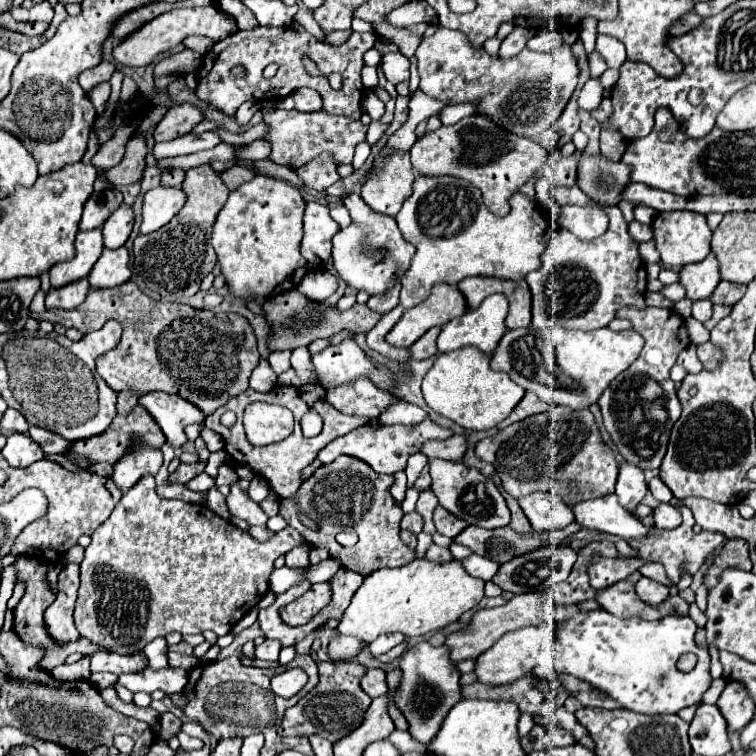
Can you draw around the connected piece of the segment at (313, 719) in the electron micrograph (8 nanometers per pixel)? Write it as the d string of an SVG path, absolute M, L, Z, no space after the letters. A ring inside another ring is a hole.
M318 661L320 683L302 697L294 707L290 707L278 727L278 735L282 737L310 737L320 735L330 743L340 741L360 727L364 715L372 703L372 699L362 691L360 679L366 673L366 667L356 661Z

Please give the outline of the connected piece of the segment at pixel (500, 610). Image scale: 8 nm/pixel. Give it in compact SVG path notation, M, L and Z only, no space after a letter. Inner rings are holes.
M520 593L518 597L512 597L506 605L502 607L494 607L494 609L480 609L472 615L470 623L460 629L454 631L446 637L446 647L450 651L450 659L454 663L458 661L466 661L466 659L474 659L478 657L482 651L490 649L504 633L508 631L516 631L528 625L536 625L536 621L540 621L540 603L542 603L542 593Z

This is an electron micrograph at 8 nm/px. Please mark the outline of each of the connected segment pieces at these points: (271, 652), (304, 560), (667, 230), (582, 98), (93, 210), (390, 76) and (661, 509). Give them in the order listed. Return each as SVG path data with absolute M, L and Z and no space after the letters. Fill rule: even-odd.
M264 641L262 645L256 647L256 659L264 659L264 661L276 661L278 653L280 653L282 645L278 641Z
M302 543L298 547L294 547L290 551L290 555L286 555L286 565L288 567L308 567L308 545Z
M664 211L658 213L652 221L654 243L658 253L662 255L662 263L666 267L682 267L688 263L702 261L710 253L710 237L712 231L706 223L706 217L694 211Z
M588 79L586 85L582 87L580 95L578 95L578 107L584 111L592 111L600 105L602 101L602 85L598 83L598 79Z
M104 179L94 181L94 191L84 203L84 213L80 219L80 231L92 231L104 225L104 221L122 205L122 193Z
M386 53L382 57L382 69L390 83L398 85L402 81L408 81L410 77L410 61L402 53Z
M660 503L654 509L654 519L656 519L656 527L664 527L664 529L674 529L682 523L680 511L670 503Z

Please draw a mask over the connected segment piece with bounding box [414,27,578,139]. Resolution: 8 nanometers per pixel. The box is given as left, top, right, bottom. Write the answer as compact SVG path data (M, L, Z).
M438 27L434 35L422 37L414 53L418 59L420 89L426 95L448 101L448 105L480 101L480 111L494 119L500 127L534 139L554 127L578 83L578 67L570 51L570 45L578 39L578 31L574 31L574 27L562 29L562 39L564 47L558 51L538 53L524 49L512 59L494 59L484 49L474 51L462 31Z

